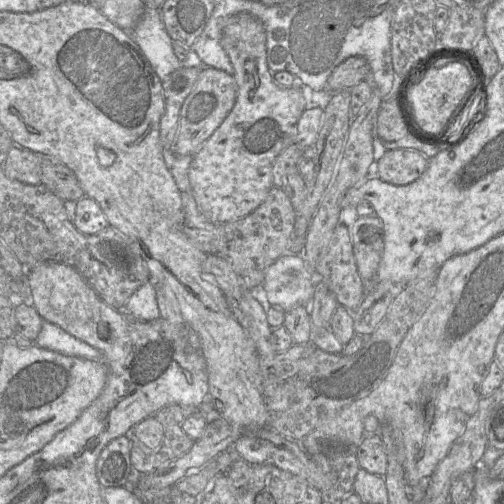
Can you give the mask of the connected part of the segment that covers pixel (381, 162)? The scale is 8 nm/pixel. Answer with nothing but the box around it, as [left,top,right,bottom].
[377,149,429,185]

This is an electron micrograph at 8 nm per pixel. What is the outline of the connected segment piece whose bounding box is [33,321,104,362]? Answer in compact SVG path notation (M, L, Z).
M43 321L42 329L33 343L63 355L104 362L103 354L99 350L48 321Z

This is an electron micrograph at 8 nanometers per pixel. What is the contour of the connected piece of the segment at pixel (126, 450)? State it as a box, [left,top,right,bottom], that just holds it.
[96,435,134,487]

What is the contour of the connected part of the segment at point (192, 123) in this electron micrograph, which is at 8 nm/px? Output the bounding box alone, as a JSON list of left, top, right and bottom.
[173,67,237,156]

